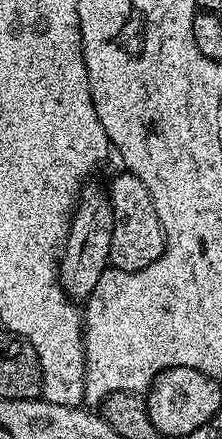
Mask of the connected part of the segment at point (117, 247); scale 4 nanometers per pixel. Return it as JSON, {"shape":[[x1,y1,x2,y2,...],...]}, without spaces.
{"shape":[[120,172,109,185,109,193,113,208,110,265,125,270,149,268,149,264,163,254,163,225,157,216,157,208,153,208,153,196,149,196,149,188,141,184,136,174]]}

